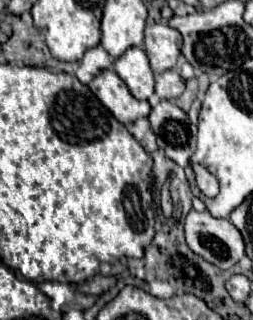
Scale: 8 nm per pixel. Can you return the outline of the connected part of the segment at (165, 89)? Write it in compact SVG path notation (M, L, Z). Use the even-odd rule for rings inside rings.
M175 69L155 75L155 93L159 99L177 99L185 91L185 81Z

